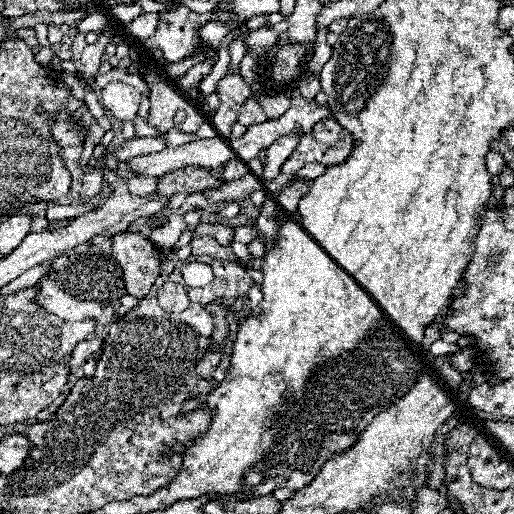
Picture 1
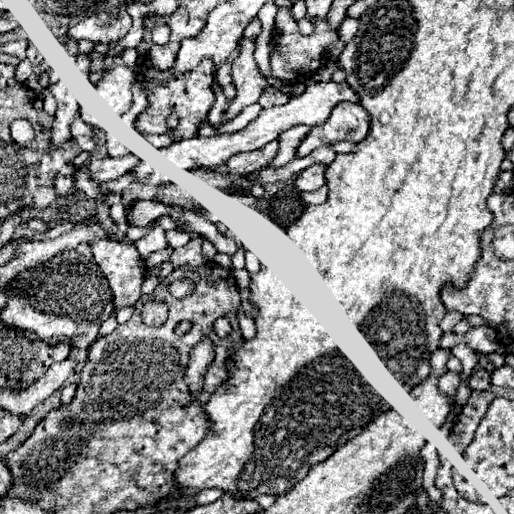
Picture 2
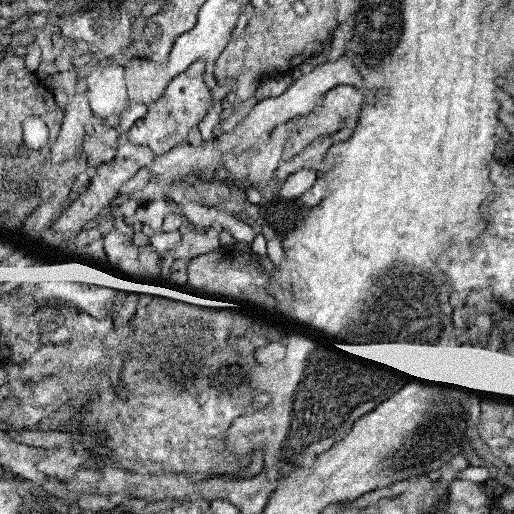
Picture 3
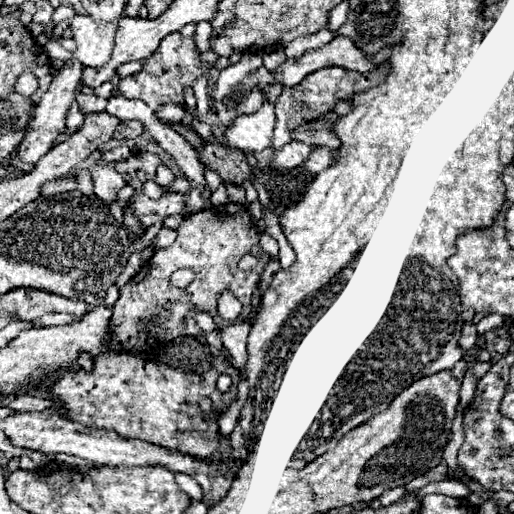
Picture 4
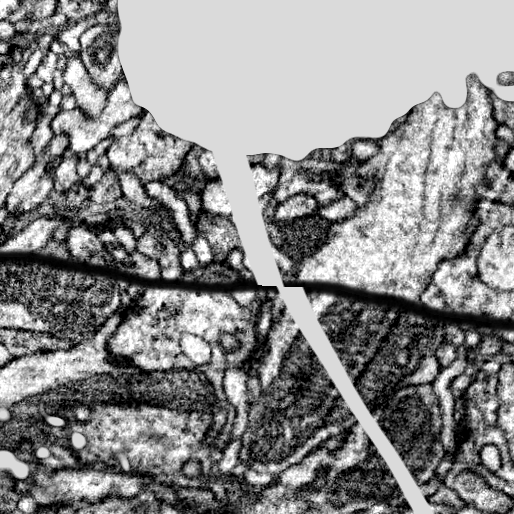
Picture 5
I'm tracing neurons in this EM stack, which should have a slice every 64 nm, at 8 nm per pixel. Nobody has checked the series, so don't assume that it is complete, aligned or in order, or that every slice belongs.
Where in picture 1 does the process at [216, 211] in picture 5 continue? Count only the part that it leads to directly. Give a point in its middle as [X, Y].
[280, 152]

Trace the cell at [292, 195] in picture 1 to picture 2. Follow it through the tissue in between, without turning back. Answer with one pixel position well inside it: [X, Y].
[311, 179]

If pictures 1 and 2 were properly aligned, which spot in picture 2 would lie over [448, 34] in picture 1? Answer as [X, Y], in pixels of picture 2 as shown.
[473, 11]

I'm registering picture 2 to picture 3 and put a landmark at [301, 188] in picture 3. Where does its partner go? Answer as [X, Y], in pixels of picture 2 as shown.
[308, 186]

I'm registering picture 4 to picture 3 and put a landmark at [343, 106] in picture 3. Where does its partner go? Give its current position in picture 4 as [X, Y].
[336, 87]

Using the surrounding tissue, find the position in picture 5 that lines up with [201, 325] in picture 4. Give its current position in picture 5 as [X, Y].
[198, 361]

